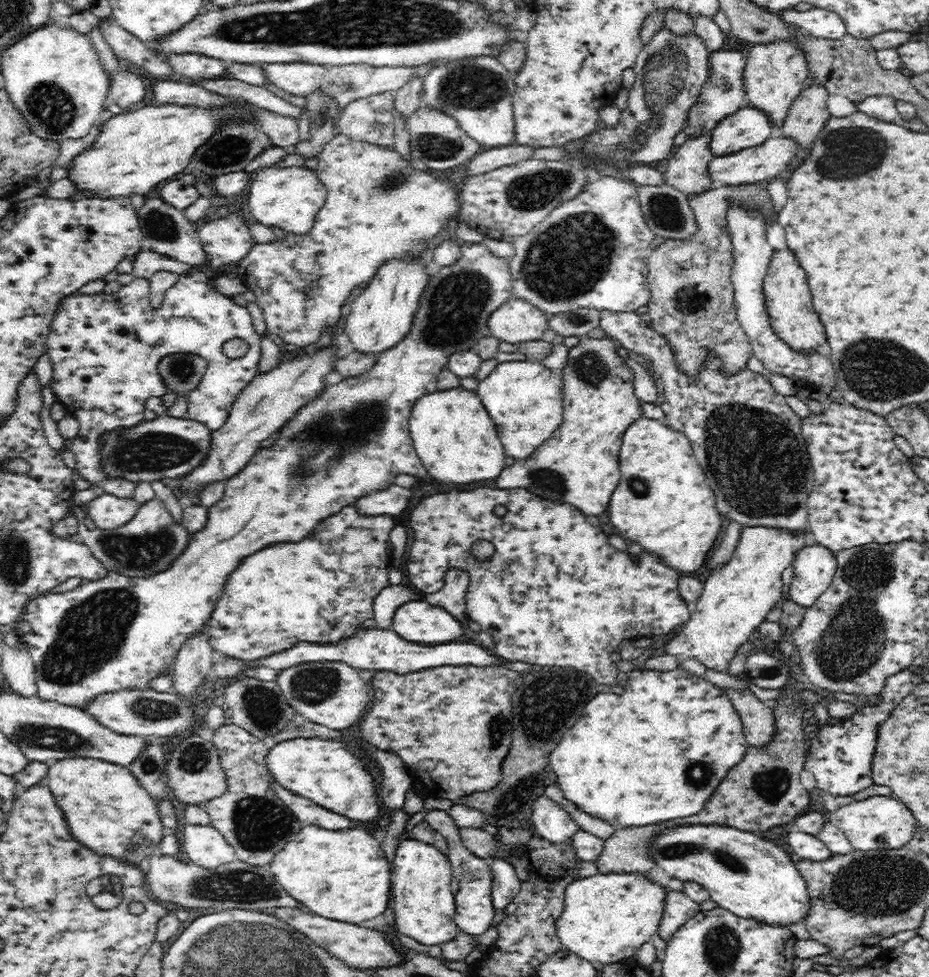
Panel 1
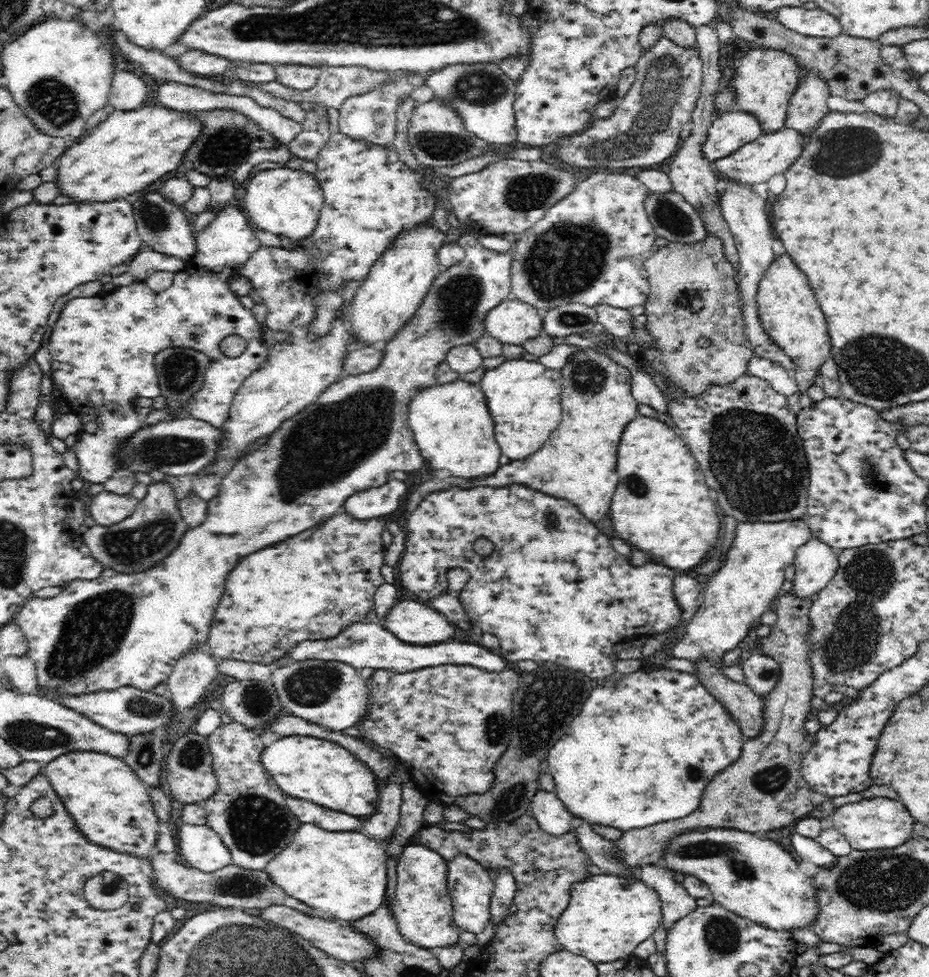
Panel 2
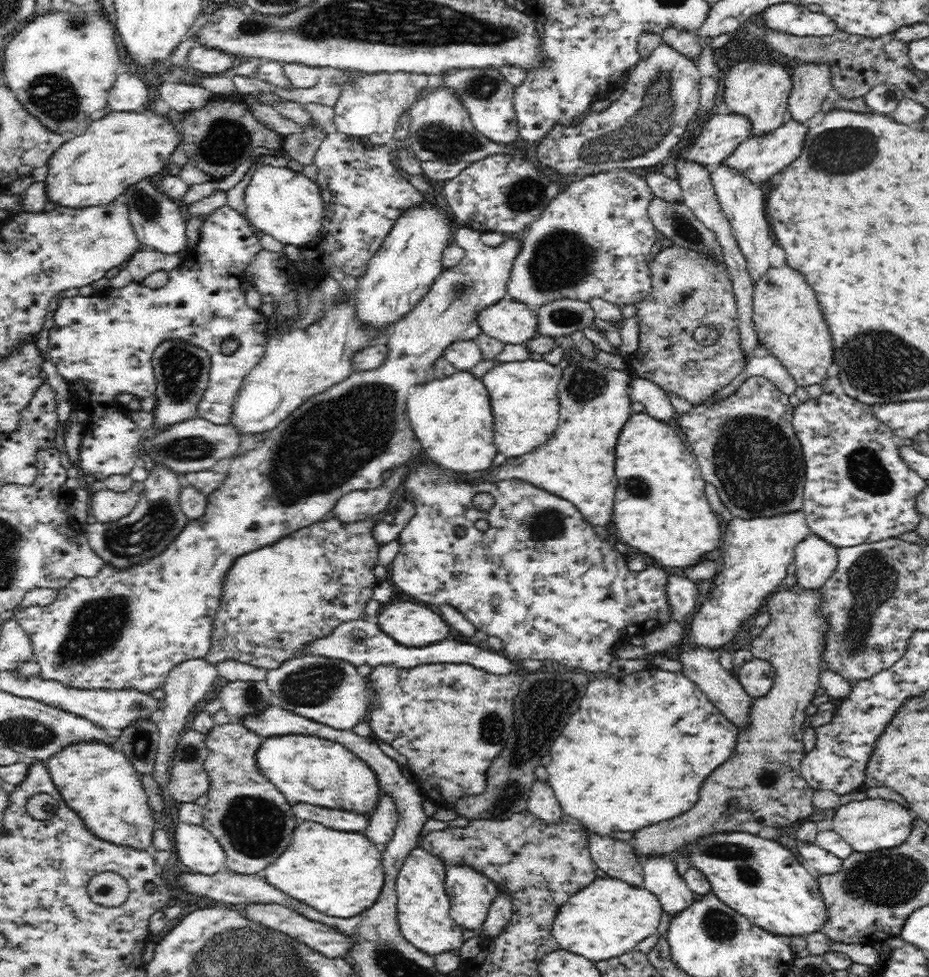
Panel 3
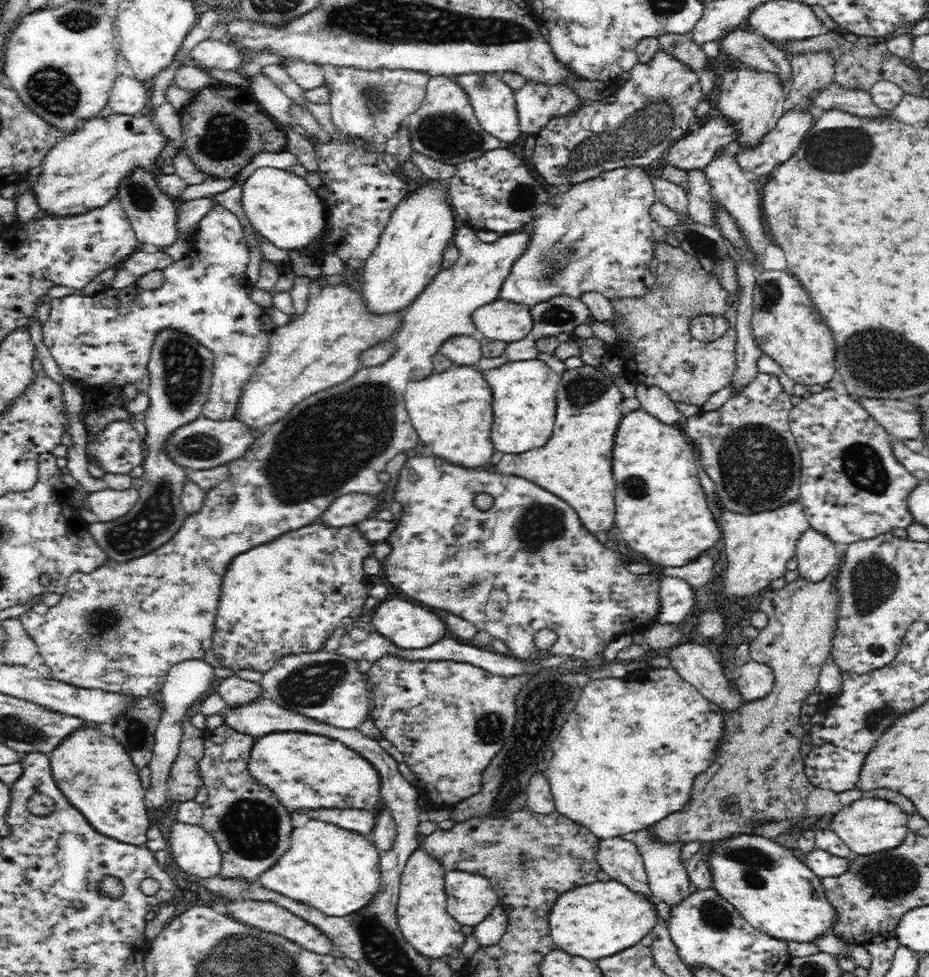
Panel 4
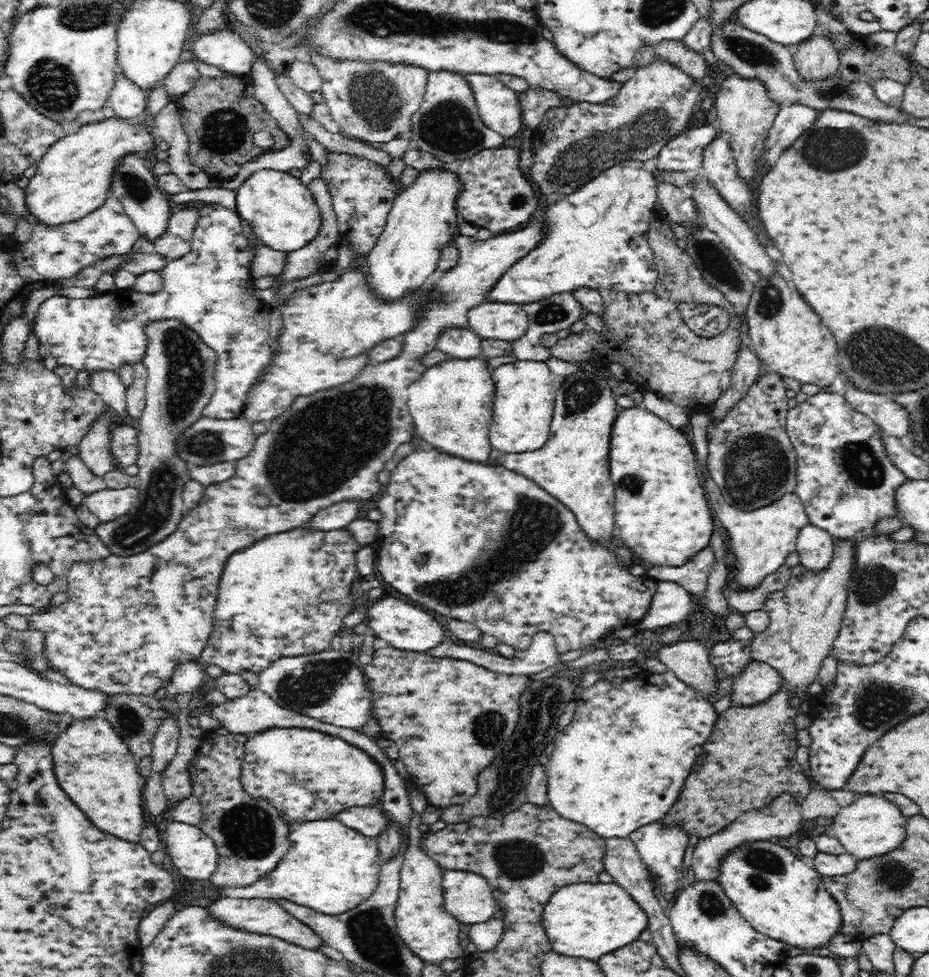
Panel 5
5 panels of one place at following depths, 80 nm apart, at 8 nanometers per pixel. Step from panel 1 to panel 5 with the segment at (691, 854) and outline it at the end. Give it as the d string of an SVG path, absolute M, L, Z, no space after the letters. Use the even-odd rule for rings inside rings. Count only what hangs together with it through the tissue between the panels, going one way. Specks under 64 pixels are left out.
M755 840L727 852L722 861L717 881L740 914L758 932L787 945L805 949L826 947L832 936L839 932L842 924L841 910L827 891L823 876L809 861L798 859L790 849L778 845L776 841Z

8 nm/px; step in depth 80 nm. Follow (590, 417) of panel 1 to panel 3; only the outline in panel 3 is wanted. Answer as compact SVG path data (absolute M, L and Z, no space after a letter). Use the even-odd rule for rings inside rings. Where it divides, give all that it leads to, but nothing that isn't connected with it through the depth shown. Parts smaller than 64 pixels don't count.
M581 357L574 364L566 364L560 382L560 424L552 434L552 438L540 448L536 448L536 452L524 454L520 458L507 457L496 468L492 466L490 472L482 472L484 474L482 480L526 480L574 504L593 527L610 523L613 517L614 492L616 492L614 448L620 436L620 428L626 424L628 416L633 414L630 409L632 400L629 397L632 378L627 369L608 368L601 365L597 359Z

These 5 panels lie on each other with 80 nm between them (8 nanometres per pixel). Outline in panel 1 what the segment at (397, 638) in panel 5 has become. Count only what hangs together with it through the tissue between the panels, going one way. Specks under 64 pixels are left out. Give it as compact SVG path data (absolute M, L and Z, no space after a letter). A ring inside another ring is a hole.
M411 601L395 611L392 630L404 640L421 645L460 642L464 626L444 607Z

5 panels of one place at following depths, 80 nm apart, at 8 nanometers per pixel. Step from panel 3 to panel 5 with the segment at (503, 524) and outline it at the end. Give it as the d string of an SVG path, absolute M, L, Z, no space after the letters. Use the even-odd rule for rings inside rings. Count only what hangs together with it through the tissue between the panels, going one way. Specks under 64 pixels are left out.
M438 448L414 449L410 455L402 459L394 472L388 474L390 474L390 484L385 485L386 492L379 496L378 500L378 510L384 514L384 518L378 521L378 536L376 536L378 560L375 560L374 566L378 568L382 580L390 584L394 590L402 592L408 600L418 602L420 606L434 610L442 616L476 624L483 634L495 636L499 643L512 646L521 655L531 648L532 636L537 632L550 632L554 637L557 652L561 655L571 650L582 650L600 642L602 638L610 635L610 631L614 628L637 627L638 622L650 611L658 584L656 580L652 579L648 573L642 576L632 575L629 568L622 564L616 552L611 551L608 545L588 539L588 535L584 534L578 525L576 515L572 514L572 511L554 496L538 488L536 484L532 484L533 480L528 480L516 472L510 472L497 462L494 466L484 466L480 462L466 462L459 456L454 458L446 452L440 452Z

